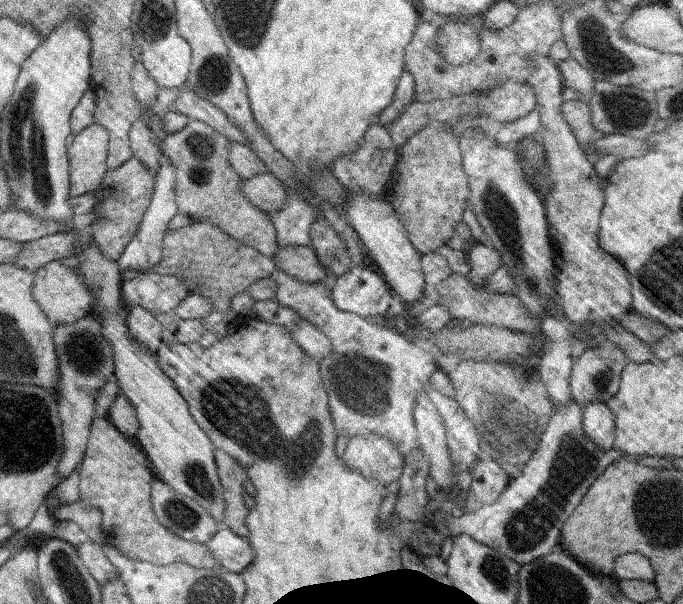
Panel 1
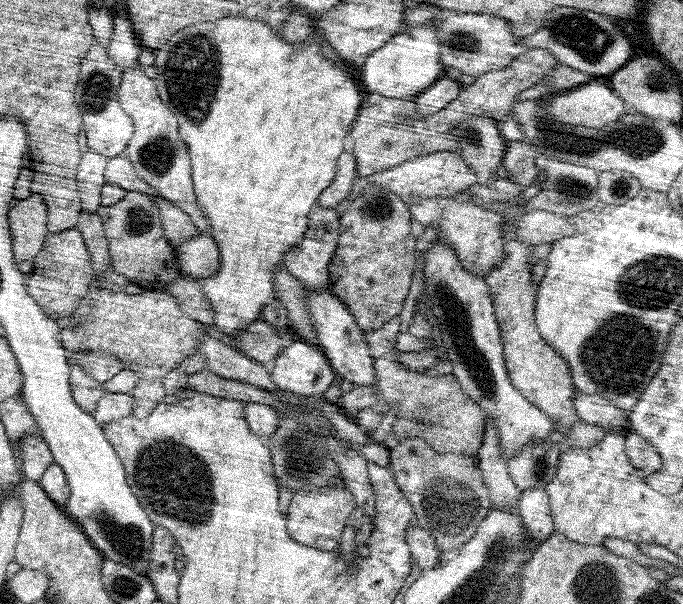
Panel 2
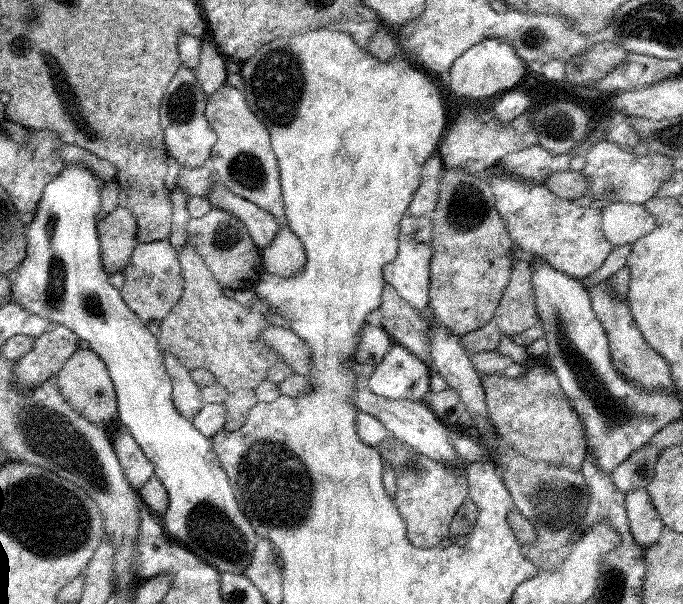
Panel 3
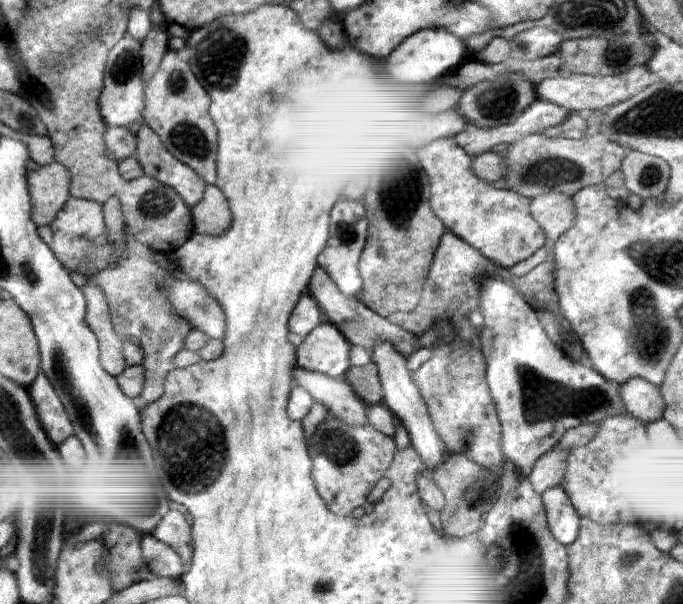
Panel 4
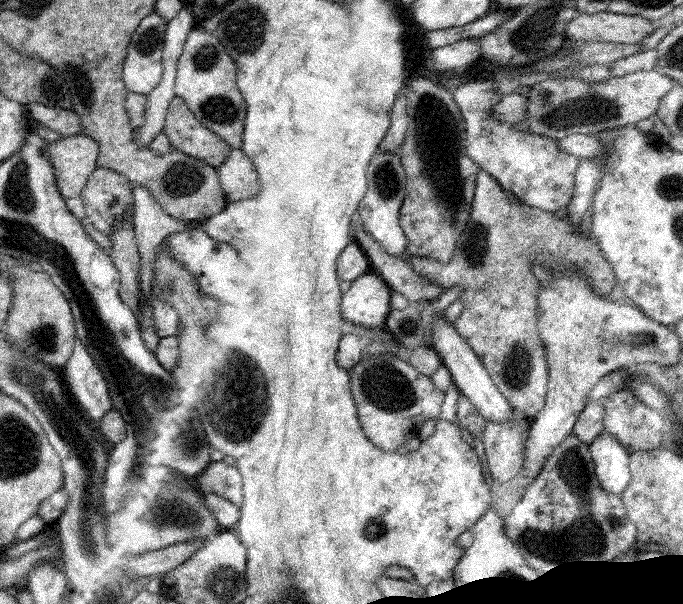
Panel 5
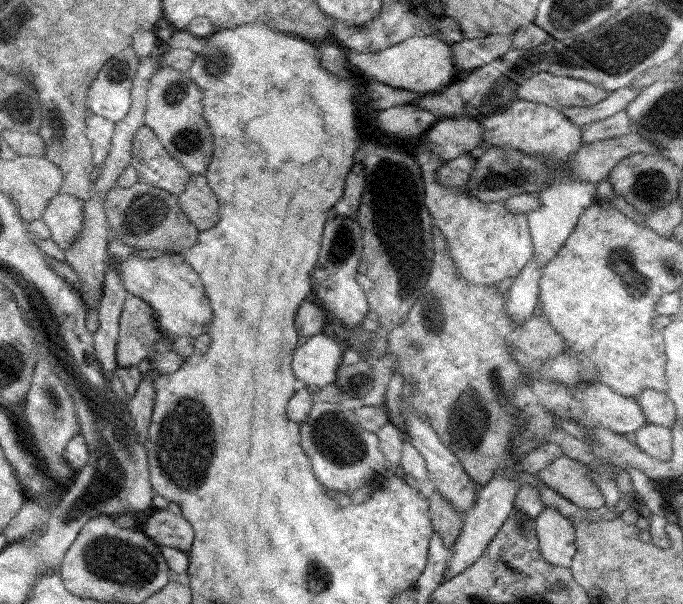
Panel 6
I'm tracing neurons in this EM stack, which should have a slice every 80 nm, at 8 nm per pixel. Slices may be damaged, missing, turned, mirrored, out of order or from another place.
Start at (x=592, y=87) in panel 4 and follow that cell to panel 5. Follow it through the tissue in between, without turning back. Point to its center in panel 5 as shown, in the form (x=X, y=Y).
(x=608, y=27)

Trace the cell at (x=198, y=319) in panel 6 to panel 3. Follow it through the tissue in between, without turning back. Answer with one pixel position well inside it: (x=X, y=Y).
(x=298, y=356)

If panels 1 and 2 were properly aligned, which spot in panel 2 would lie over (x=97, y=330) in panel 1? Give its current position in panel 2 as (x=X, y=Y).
(x=38, y=399)

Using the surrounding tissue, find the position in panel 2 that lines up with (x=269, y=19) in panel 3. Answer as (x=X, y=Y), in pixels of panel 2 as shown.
(x=185, y=12)

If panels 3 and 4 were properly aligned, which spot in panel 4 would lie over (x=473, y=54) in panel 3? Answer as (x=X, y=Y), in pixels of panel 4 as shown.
(x=419, y=32)

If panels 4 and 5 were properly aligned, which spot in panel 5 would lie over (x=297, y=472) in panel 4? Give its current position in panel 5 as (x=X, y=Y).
(x=347, y=418)

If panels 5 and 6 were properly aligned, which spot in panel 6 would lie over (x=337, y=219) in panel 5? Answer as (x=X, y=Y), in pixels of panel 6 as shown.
(x=294, y=273)

